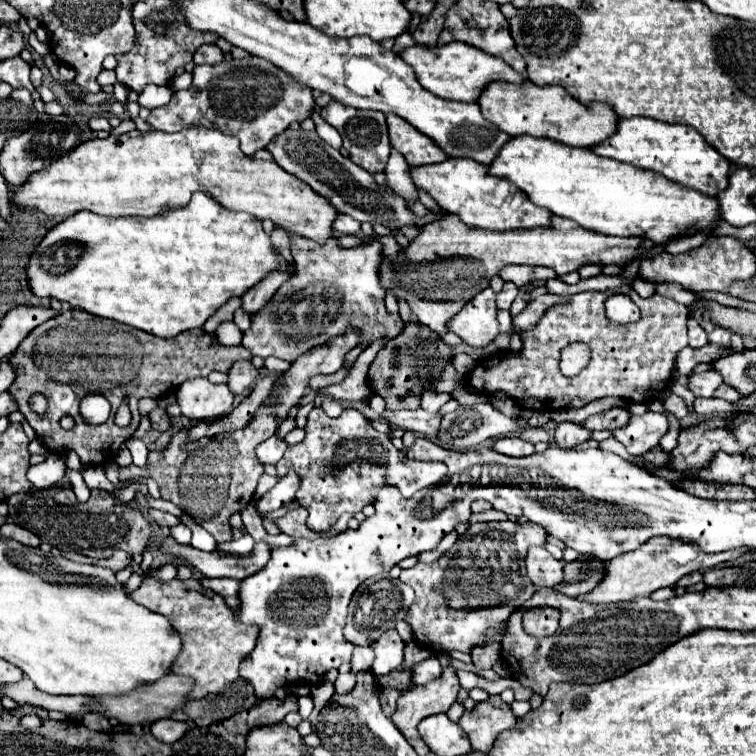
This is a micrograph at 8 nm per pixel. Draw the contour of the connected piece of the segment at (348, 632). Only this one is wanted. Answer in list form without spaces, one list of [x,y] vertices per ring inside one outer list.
[[[382,579],[382,581],[376,581],[376,583],[360,585],[356,589],[352,601],[350,601],[344,637],[354,645],[362,645],[362,647],[372,645],[384,631],[394,629],[396,623],[406,617],[412,601],[414,601],[414,591],[406,583],[402,583],[400,579],[396,579],[396,581]]]

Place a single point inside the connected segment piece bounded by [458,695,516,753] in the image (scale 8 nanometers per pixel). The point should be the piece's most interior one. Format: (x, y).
(482, 725)

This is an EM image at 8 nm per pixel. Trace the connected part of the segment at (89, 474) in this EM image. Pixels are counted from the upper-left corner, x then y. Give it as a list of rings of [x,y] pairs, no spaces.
[[[94,465],[89,467],[82,473],[83,479],[90,490],[102,489],[112,493],[114,491],[113,485],[108,481],[103,467],[100,465]]]

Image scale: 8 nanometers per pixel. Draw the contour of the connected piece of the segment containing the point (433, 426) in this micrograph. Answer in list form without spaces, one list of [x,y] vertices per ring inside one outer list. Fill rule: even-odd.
[[[414,409],[414,411],[400,411],[400,413],[382,413],[384,419],[388,419],[390,425],[396,425],[404,431],[414,431],[424,437],[434,439],[440,431],[440,413],[428,413],[424,409]]]

